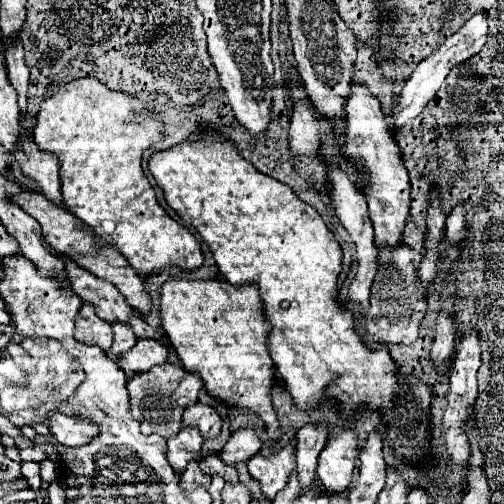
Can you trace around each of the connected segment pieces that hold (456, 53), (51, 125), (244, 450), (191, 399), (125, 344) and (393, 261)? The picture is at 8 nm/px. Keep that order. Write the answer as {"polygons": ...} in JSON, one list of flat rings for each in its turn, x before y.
{"polygons":[[[477,13,473,15,457,33,453,33,451,37,445,39,445,43,433,51,429,57,425,57,417,69,411,73,411,77,405,81,403,89,401,89,401,95,395,99,395,105,393,105,393,119,395,119,395,125,403,125,403,123,409,123,411,119,415,119,423,109,425,105,433,99,433,95,437,93,437,89,443,85,445,77,449,75,449,71,459,65,459,63,465,63,469,57,477,55,485,43,487,43,487,37,489,37,489,25,487,25,487,19,483,13]],[[75,79,61,87,53,97,41,103,37,125,33,129,35,143,53,155,59,157,59,177,61,177,61,195,65,207,81,219,85,225,95,229,99,247,113,245,123,257,133,265,133,269,147,277,151,273,159,273,165,267,179,267,179,269,199,269,203,265,203,255,199,241,173,221,163,207,159,207,155,191,151,189,147,177,141,169,141,159,145,149,151,149,157,141,161,141,165,125,151,109,149,103,139,101,127,93,115,93,97,79]],[[249,427,235,431,219,455,227,465,237,465,241,461,249,461,249,457,253,457,259,449,261,449,261,441,255,429]],[[163,365,153,367,149,373,141,373,127,381,129,389,129,401,131,401,131,415,135,421,141,423,141,431,145,435,161,435,161,437,175,437,181,431,181,415,185,407,197,403,199,391,203,387,203,381,195,373,187,373,181,369,181,365]],[[115,321,115,323,111,323,111,327,113,327,113,337,115,337,111,351,113,351,115,355,129,351,129,349,137,343,137,337,133,335,133,329,129,327,129,323,119,323,119,321]],[[401,241,395,249,383,251,377,257,377,273,371,289,371,309,367,317,367,331,377,345,409,345,419,335,421,319,427,313,425,287,419,279,419,265,423,255]]]}

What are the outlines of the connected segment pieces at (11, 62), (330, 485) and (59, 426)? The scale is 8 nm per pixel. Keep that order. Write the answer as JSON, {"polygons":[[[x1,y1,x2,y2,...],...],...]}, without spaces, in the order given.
{"polygons":[[[15,37,15,41,7,47,5,51,5,63,9,71,9,81,17,89,17,99,19,99,19,109,21,113,27,113,27,85,29,85,29,67,25,65,23,57,23,45]],[[337,427,319,455,317,477,323,485,321,489,325,495,339,495,349,489,357,453,359,449,353,431]],[[53,413,49,417,49,433,65,447,81,447,97,435,97,425,77,417,67,417,63,413]]]}

